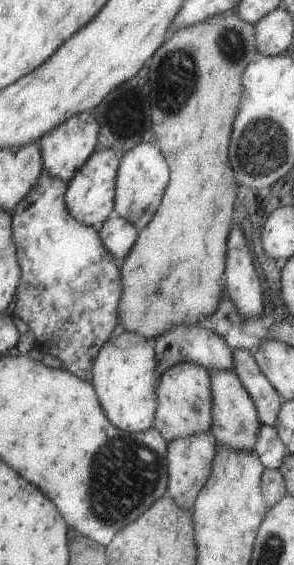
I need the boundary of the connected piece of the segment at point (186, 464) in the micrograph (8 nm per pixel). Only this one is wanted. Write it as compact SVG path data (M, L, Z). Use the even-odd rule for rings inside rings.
M210 430L185 435L166 442L166 469L168 474L168 494L182 509L191 511L197 493L209 476L210 462L214 455L216 440Z

